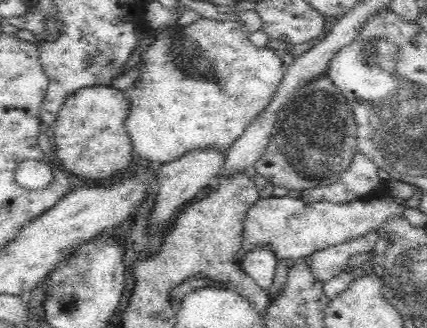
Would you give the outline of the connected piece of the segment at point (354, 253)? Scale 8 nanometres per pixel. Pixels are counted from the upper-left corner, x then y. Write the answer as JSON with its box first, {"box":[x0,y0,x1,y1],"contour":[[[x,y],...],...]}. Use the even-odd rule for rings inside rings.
{"box":[306,230,379,281],"contour":[[[375,230],[369,231],[367,235],[357,237],[353,241],[316,251],[306,258],[306,261],[317,279],[329,281],[335,275],[345,271],[349,263],[363,259],[365,253],[371,253],[377,239],[379,236]]]}

